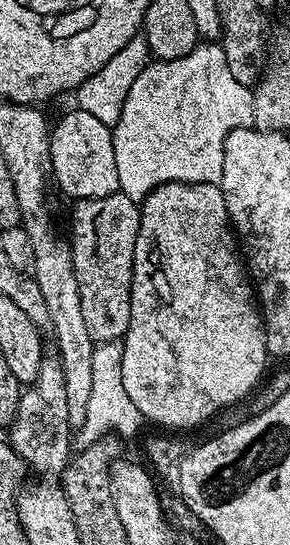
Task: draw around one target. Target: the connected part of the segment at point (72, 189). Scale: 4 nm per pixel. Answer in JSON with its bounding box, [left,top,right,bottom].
[50,108,119,199]

